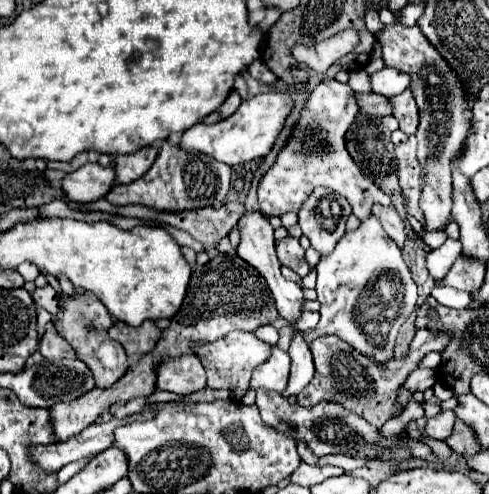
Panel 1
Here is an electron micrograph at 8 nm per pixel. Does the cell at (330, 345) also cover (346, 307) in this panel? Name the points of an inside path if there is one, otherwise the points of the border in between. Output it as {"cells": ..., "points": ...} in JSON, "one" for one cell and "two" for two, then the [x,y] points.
{"cells":"two","points":[[309,344],[315,338],[335,335],[347,342],[349,346],[355,348],[357,352],[360,352],[361,356],[366,356],[371,362],[381,366]]}

